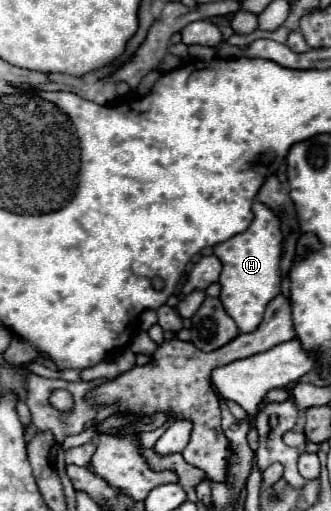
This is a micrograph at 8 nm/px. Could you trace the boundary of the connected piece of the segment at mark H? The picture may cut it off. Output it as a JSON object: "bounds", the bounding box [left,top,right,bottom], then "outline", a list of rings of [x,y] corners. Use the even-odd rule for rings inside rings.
{"bounds":[213,202,281,332],"outline":[[[253,202],[253,222],[249,228],[227,242],[221,242],[213,248],[213,252],[223,262],[221,272],[221,302],[227,314],[237,322],[241,332],[253,332],[265,312],[265,306],[279,294],[281,278],[279,278],[279,260],[281,260],[281,230],[279,218],[273,210],[263,206],[261,202]]]}

